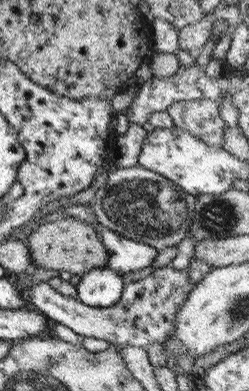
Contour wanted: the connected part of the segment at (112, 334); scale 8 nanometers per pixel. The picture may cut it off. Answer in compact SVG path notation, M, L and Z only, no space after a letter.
M157 264L144 278L125 283L119 300L113 306L92 308L78 299L67 298L53 290L46 282L37 282L29 287L29 302L51 323L59 323L80 336L105 340L118 346L137 346L147 349L170 338L174 315L193 288L185 270Z

